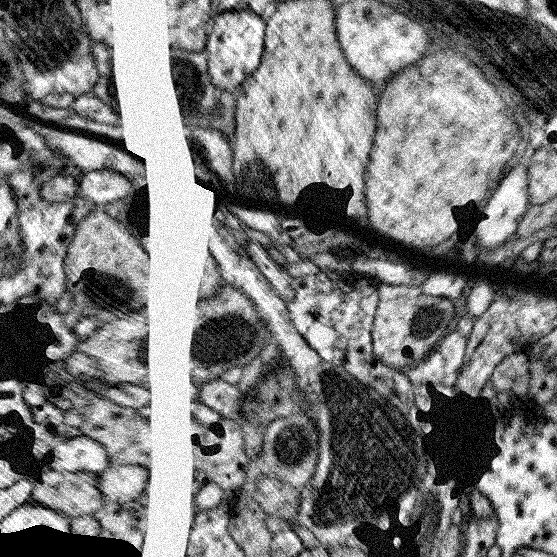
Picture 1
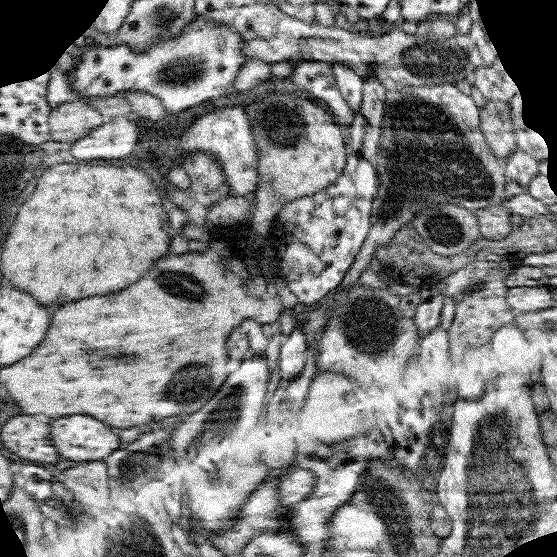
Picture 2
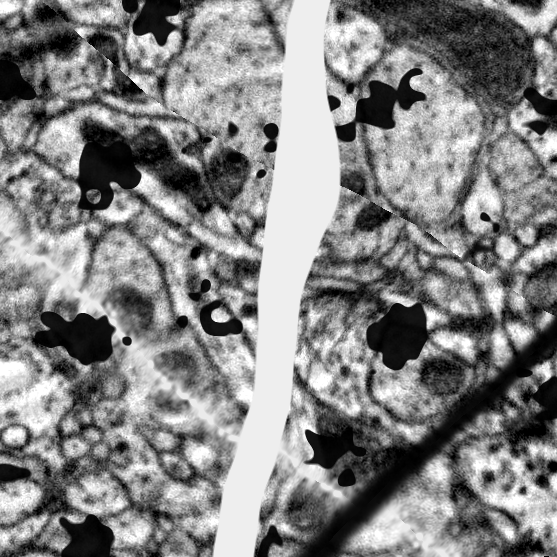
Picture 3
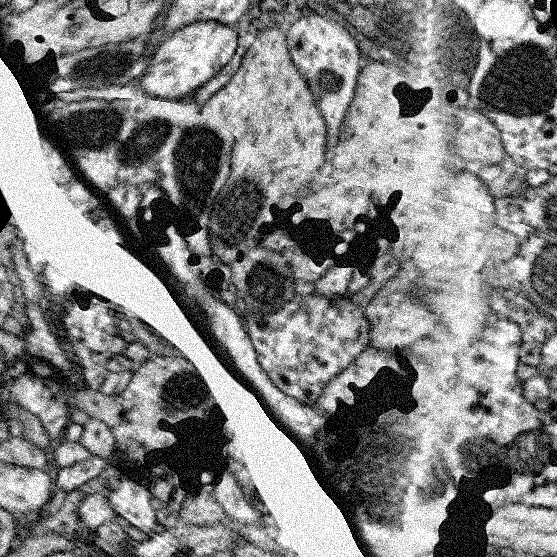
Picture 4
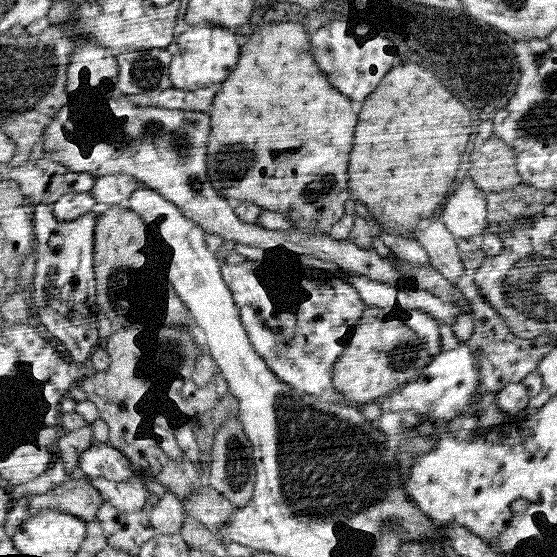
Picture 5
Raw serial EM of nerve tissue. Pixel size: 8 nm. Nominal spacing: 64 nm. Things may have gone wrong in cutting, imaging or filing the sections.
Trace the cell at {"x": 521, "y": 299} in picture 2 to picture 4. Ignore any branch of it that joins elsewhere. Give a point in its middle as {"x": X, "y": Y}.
{"x": 94, "y": 510}

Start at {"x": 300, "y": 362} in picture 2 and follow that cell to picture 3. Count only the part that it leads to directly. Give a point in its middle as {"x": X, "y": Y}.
{"x": 332, "y": 342}

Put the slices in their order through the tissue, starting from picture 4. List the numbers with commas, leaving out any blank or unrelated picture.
4, 5, 3, 1, 2

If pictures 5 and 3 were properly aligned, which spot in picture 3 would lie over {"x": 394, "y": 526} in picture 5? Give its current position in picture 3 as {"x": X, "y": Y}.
{"x": 432, "y": 512}

